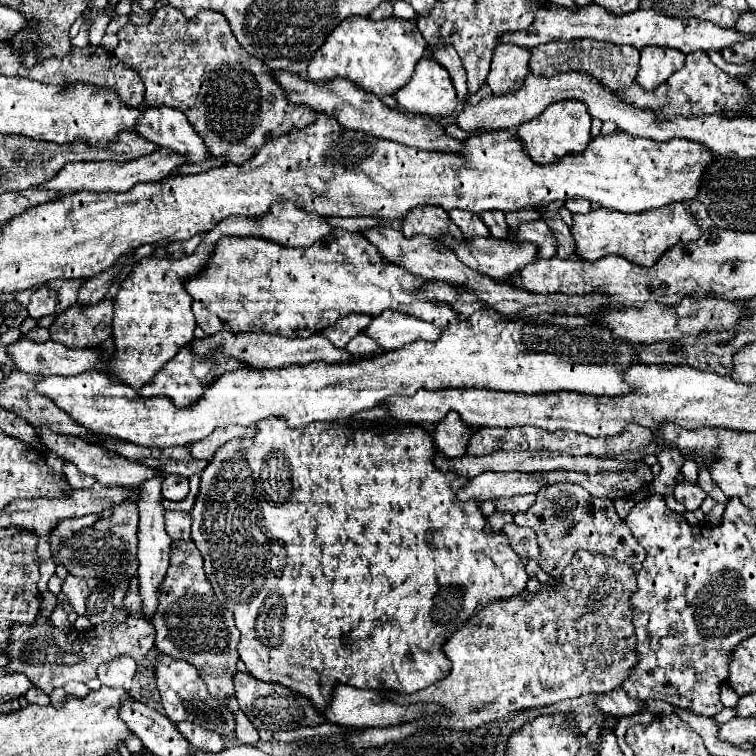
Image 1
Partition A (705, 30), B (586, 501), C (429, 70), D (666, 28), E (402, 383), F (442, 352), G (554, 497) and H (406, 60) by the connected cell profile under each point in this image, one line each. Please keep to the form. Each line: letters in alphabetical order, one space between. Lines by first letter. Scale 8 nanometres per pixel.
A D
B G
C
E F
H

